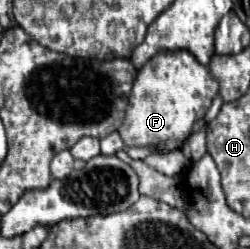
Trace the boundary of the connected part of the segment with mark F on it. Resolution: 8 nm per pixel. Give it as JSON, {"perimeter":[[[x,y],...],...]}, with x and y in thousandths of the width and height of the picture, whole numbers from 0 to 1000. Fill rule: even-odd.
{"perimeter":[[[648,205],[552,285],[504,470],[472,534],[512,590],[656,582],[656,606],[720,598],[760,542],[768,494],[816,470],[864,382],[872,325],[840,301],[832,269],[776,237],[776,221],[752,205]]]}

